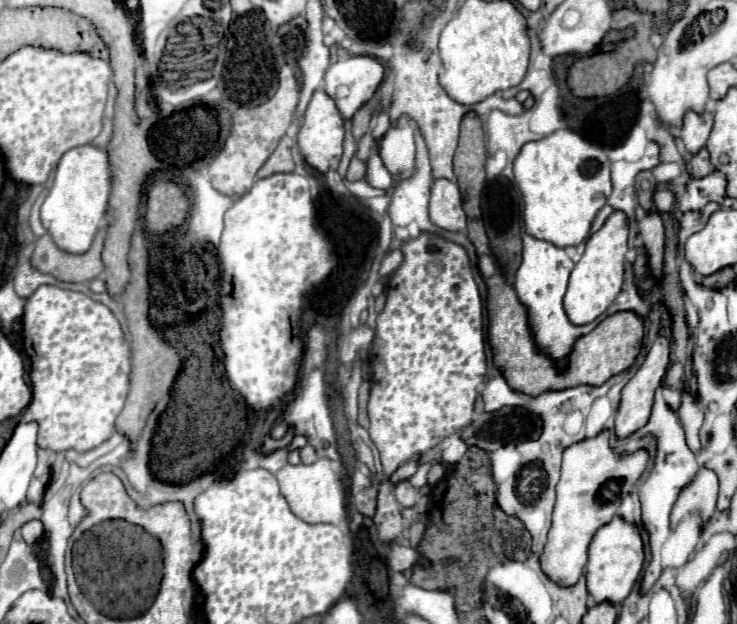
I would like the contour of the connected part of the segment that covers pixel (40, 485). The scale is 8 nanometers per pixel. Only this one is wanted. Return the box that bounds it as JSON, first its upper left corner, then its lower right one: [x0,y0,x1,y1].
[26,472,51,504]

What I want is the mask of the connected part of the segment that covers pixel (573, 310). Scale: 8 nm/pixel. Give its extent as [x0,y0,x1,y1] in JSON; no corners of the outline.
[563,211,627,325]

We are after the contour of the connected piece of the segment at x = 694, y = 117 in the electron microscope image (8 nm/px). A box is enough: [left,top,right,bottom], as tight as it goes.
[681,113,713,155]

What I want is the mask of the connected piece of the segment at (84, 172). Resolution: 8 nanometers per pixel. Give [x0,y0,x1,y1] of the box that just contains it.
[41,145,111,255]

